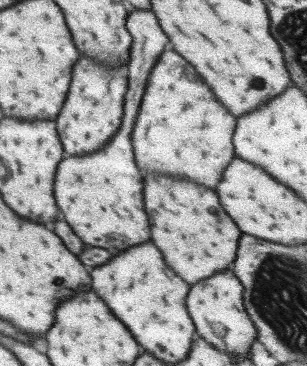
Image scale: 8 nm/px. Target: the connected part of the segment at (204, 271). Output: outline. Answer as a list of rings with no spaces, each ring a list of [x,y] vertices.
[[[145,179],[143,185],[143,207],[149,217],[151,241],[163,255],[165,265],[187,285],[227,269],[235,259],[239,231],[217,203],[215,193],[179,179]]]

